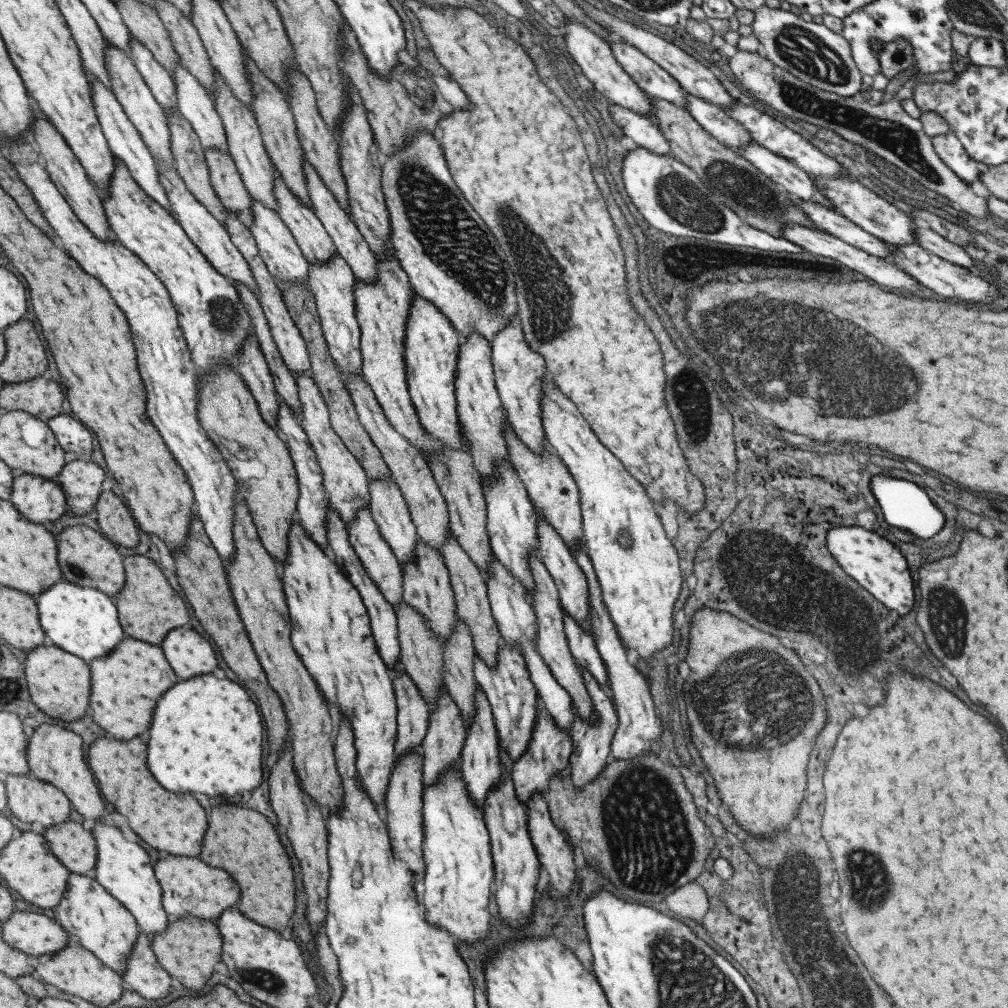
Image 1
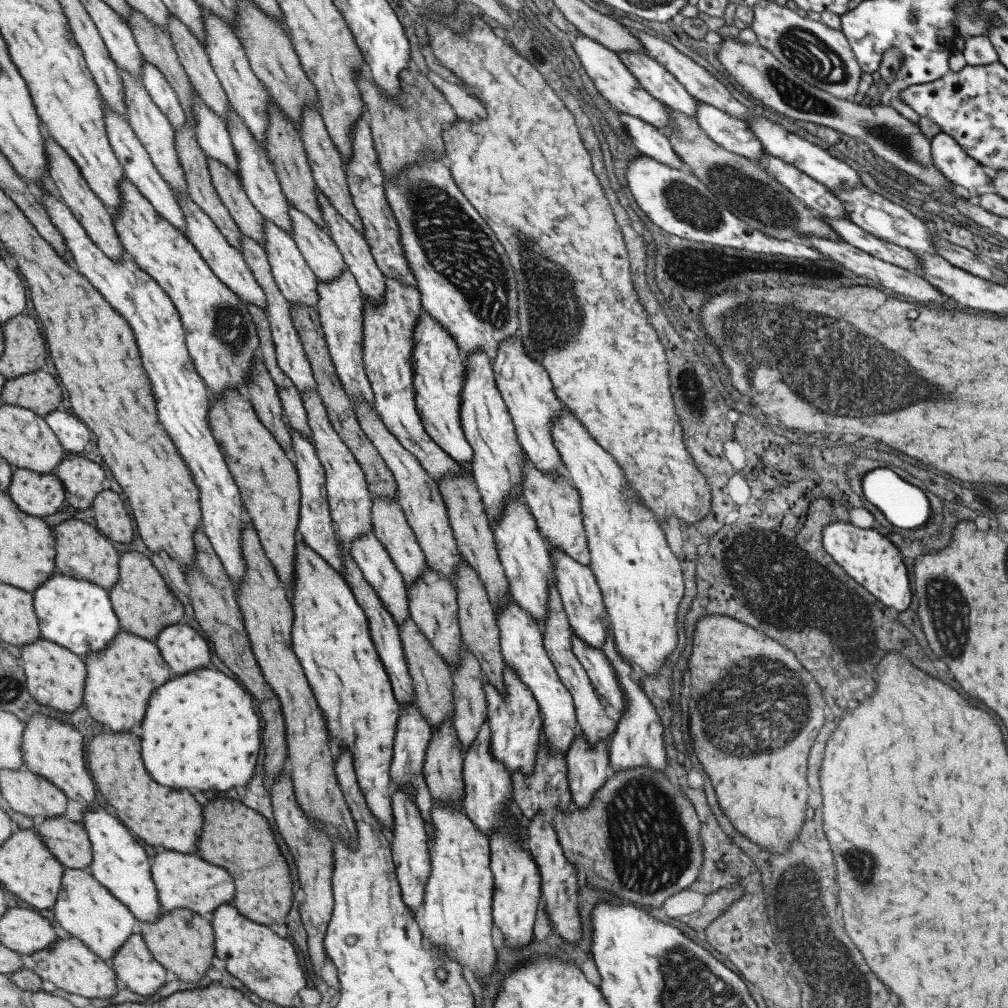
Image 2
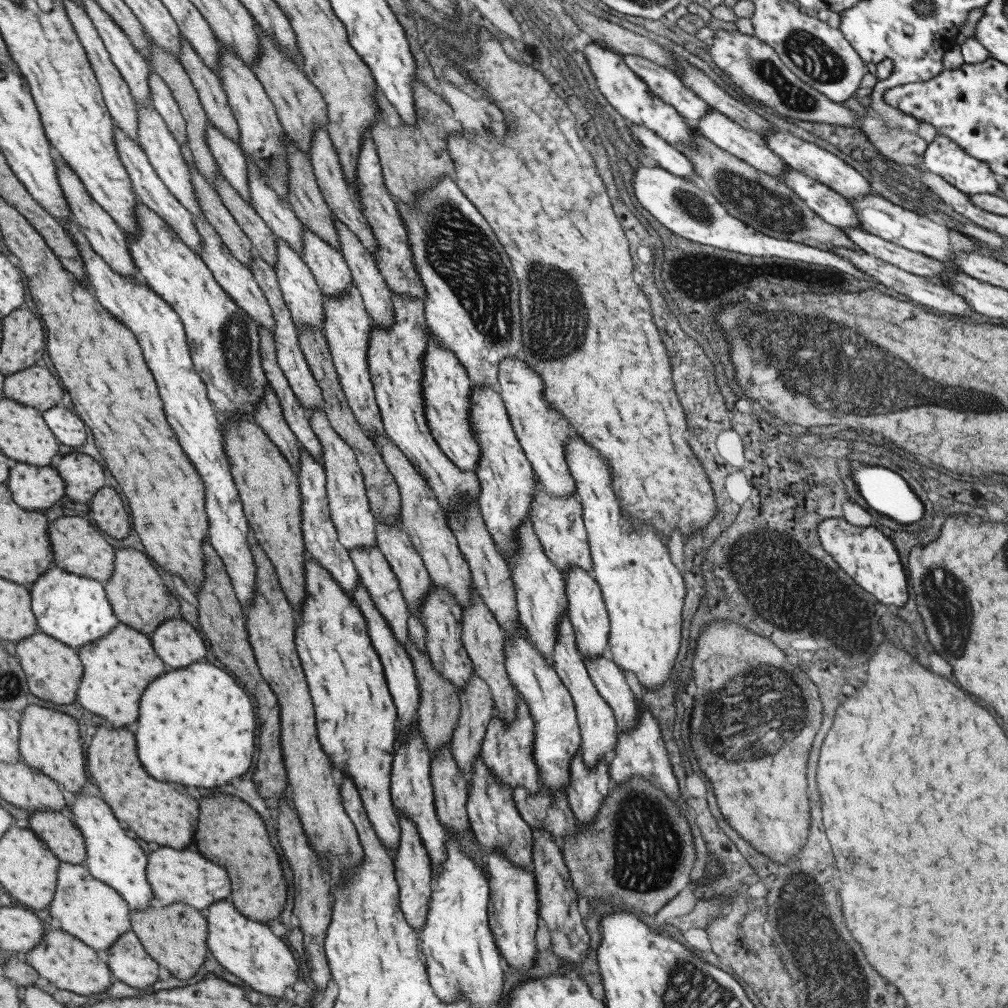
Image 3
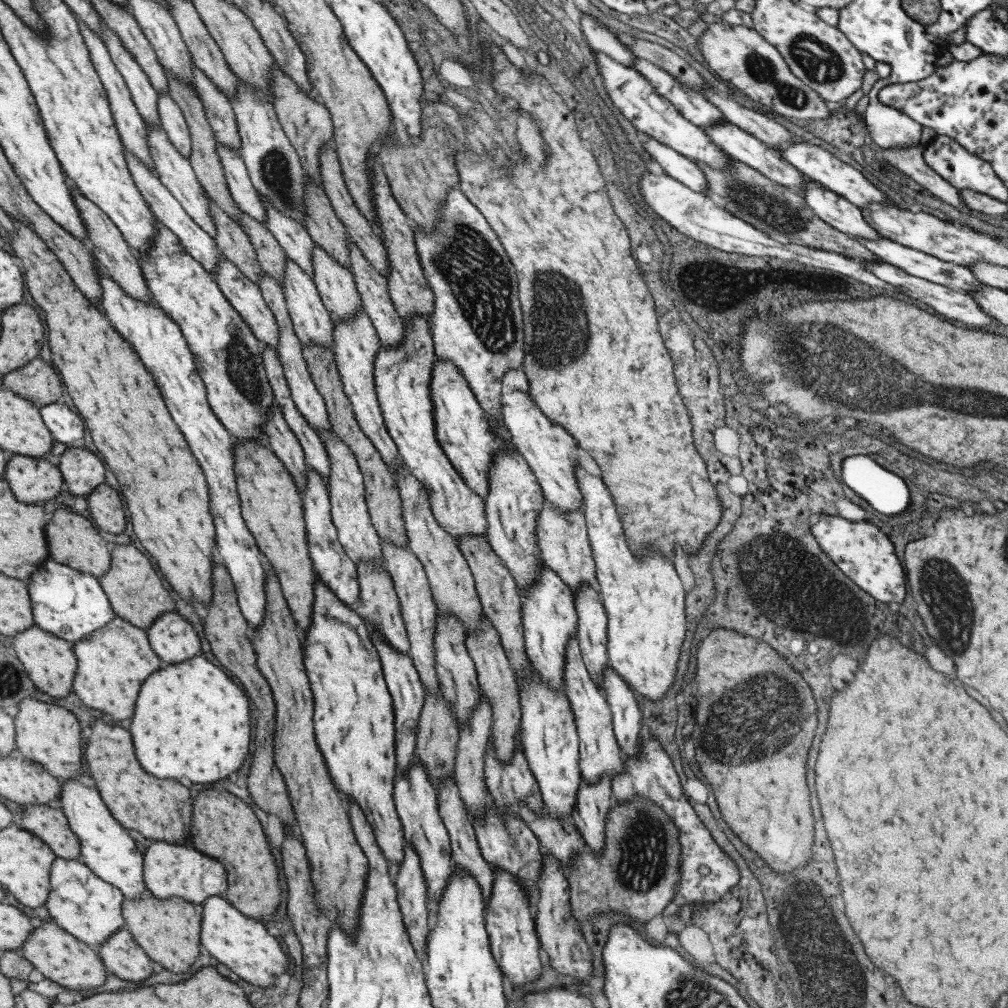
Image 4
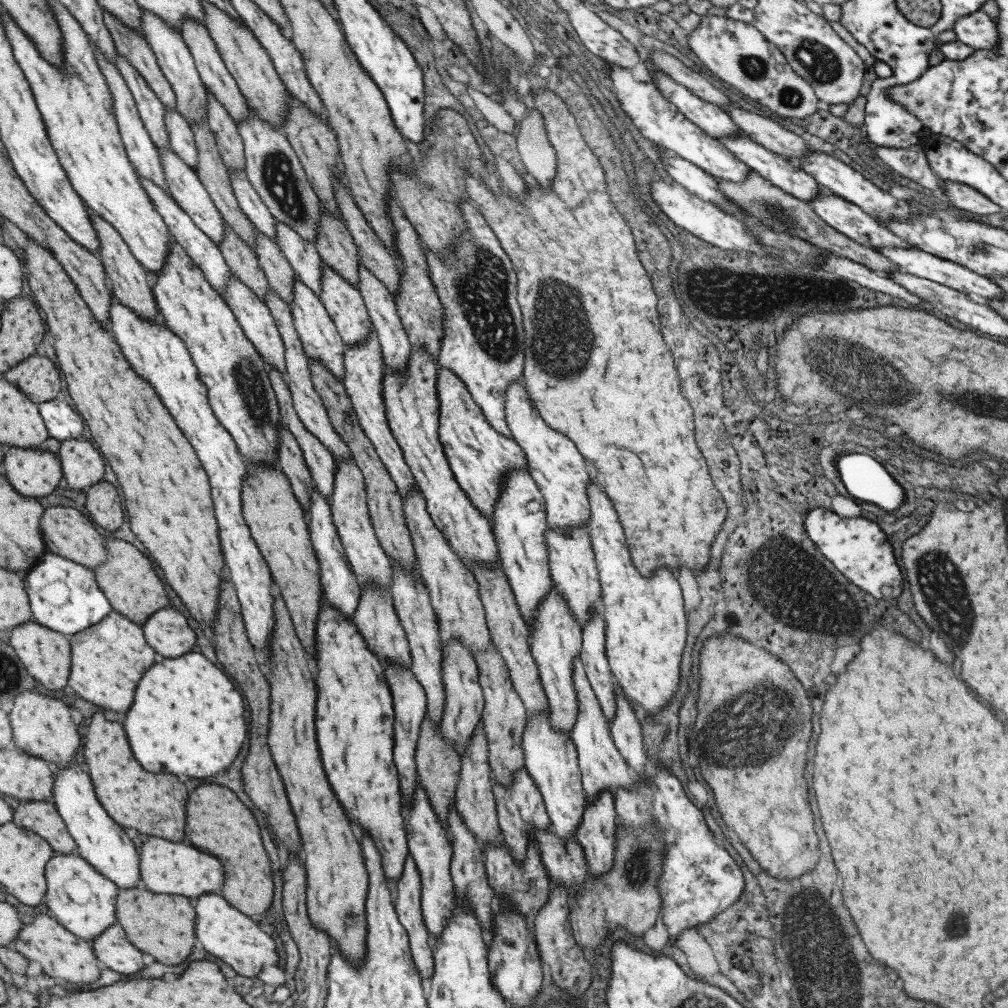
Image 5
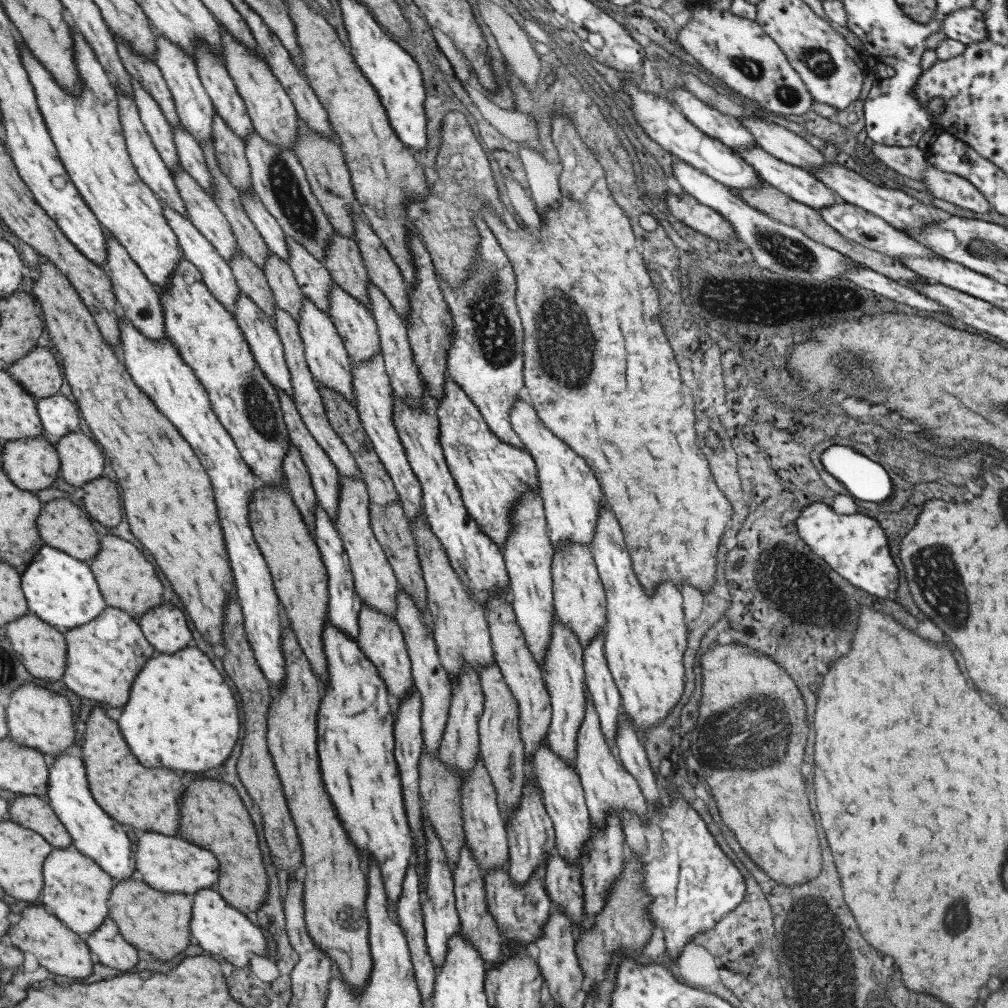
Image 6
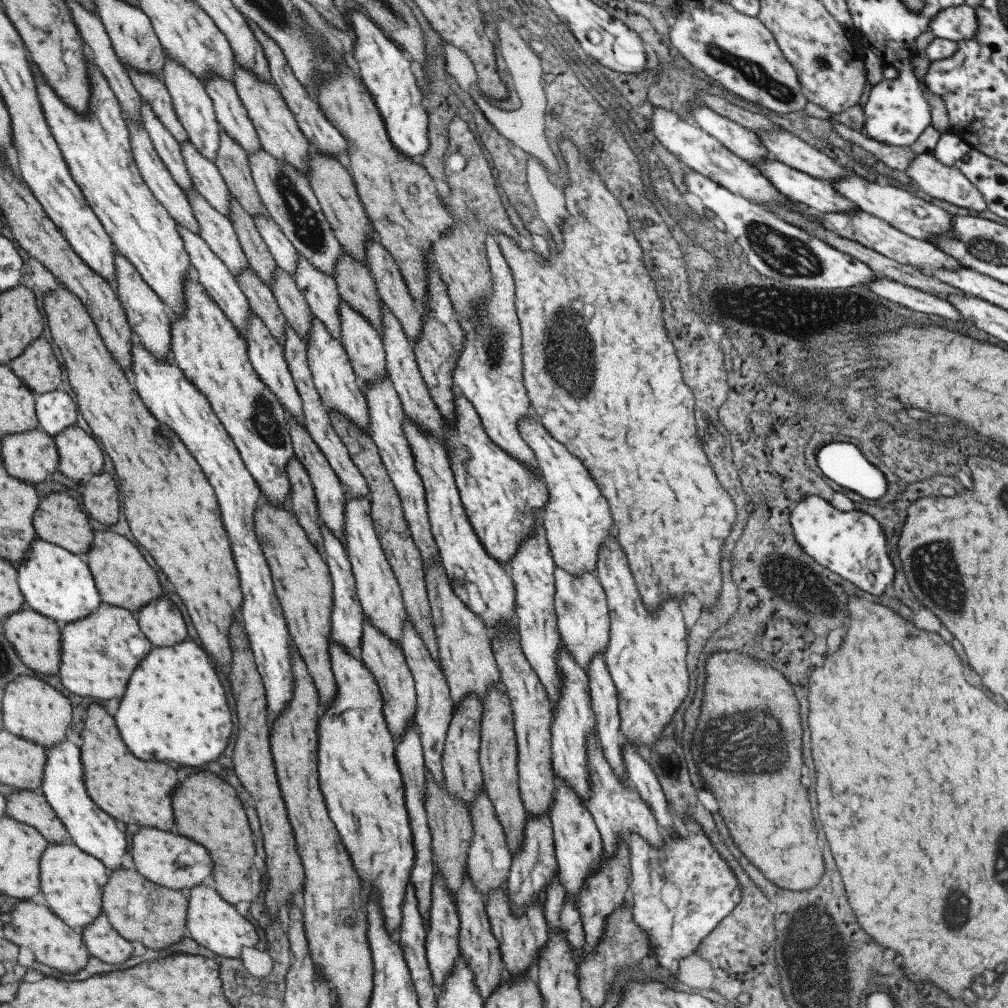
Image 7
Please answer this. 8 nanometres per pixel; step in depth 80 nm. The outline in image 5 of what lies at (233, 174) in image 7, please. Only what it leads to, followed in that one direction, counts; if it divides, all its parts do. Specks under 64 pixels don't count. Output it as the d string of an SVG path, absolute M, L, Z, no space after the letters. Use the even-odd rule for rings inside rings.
M205 91L205 97L207 97L206 122L214 136L221 164L228 172L241 172L244 170L243 145L236 123L225 108L213 98L213 94Z

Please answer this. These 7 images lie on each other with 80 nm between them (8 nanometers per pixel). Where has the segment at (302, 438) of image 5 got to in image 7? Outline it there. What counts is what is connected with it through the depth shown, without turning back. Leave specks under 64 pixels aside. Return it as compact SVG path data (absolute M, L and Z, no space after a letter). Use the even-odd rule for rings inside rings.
M285 413L286 424L288 425L288 435L290 436L290 443L292 444L292 451L295 458L304 466L308 474L312 489L314 490L314 497L316 498L317 514L320 524L323 524L337 540L339 544L345 548L345 537L343 537L343 510L345 510L345 501L347 494L343 489L343 484L329 466L327 459L323 453L317 448L317 445L312 441L309 433L305 427L301 426L291 415Z

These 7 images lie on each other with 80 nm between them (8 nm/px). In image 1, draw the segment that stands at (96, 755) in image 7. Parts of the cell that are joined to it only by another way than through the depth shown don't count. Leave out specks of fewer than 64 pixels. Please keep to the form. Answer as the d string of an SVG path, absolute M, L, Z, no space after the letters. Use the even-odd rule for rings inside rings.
M107 738L95 739L87 752L87 766L94 776L94 780L103 798L107 802L111 802L115 806L115 810L119 814L123 814L127 818L127 824L131 826L131 830L145 840L145 844L157 848L157 850L165 850L169 854L175 856L197 856L199 848L201 848L201 838L203 832L207 828L207 818L203 808L197 804L197 800L189 794L173 794L163 790L149 774L147 766L145 766L145 742L141 742L139 738L121 742L121 740L107 740Z

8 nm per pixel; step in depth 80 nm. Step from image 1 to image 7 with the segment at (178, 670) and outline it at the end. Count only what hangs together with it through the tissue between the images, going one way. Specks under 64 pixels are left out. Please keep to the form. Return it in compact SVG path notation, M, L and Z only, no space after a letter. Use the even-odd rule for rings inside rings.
M150 600L135 619L145 638L157 647L173 646L187 636L183 618L169 600Z

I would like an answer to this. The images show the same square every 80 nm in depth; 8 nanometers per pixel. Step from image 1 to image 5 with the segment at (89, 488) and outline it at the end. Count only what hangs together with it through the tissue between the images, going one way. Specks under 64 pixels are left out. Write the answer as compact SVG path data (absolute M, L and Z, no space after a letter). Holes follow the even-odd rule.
M82 436L60 441L57 452L60 471L71 490L83 492L103 476L101 456L91 446Z

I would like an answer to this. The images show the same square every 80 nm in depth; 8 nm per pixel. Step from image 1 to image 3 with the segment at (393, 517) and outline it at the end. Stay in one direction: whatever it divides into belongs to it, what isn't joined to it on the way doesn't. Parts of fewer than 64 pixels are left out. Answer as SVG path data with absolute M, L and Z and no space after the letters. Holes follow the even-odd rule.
M374 520L375 524L375 537L376 537L376 546L381 551L381 554L385 557L385 560L389 563L389 566L392 568L393 576L399 584L399 590L403 595L404 601L406 602L408 608L408 619L407 619L407 630L409 639L414 642L415 648L423 654L427 654L427 647L425 647L425 631L418 620L418 608L428 591L428 588L431 586L429 576L426 572L426 568L422 563L422 558L419 556L419 553L416 550L413 550L411 542L409 542L409 536L402 528L400 520L397 520L395 526L387 526L379 520Z

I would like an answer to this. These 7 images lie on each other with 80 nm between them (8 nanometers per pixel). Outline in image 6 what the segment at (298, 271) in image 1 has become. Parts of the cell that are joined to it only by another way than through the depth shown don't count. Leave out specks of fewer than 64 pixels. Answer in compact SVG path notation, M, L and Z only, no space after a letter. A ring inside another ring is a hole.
M303 295L301 308L298 312L298 321L296 323L304 348L304 359L315 384L325 385L333 389L350 405L354 406L355 398L352 395L350 358L341 339L336 334L336 328L333 326L331 319Z

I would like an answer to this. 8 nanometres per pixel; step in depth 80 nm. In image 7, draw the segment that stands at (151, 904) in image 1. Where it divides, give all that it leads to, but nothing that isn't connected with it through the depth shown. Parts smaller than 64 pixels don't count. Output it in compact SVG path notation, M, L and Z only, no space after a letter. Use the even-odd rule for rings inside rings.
M62 740L47 747L47 750L49 753L44 762L42 781L38 791L43 794L44 800L65 827L69 836L68 840L72 841L79 850L100 860L107 871L122 868L121 856L125 854L125 848L127 848L125 834L117 830L117 826L113 824L113 818L101 812L85 794L79 748L71 741Z

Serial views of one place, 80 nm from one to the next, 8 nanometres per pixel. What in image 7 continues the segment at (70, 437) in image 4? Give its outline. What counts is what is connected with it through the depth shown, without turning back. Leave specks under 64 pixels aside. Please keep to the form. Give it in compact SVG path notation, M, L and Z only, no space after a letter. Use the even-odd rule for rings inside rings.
M60 388L34 397L38 428L51 437L68 426L76 424L77 410L75 408L75 402Z

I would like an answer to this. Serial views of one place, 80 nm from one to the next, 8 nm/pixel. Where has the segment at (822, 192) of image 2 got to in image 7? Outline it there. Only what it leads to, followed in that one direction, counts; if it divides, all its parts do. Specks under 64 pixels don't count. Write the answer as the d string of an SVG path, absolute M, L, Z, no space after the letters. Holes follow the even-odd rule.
M861 210L856 213L830 212L820 213L819 215L822 218L822 225L826 229L837 232L843 238L854 240L879 254L885 255L887 258L895 260L895 262L908 264L919 270L925 270L925 274L930 274L930 268L943 267L953 270L957 267L963 267L954 258L951 258L949 254L941 252L930 242L903 234L884 220Z

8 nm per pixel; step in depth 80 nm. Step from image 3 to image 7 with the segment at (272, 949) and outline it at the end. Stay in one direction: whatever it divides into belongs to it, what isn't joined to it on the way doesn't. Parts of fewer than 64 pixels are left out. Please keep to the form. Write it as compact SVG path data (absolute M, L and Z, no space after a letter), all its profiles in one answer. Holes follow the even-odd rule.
M211 883L198 884L184 891L187 898L186 935L203 948L214 952L219 958L240 958L240 948L253 948L257 944L257 934L253 926L235 911L235 907L225 902Z

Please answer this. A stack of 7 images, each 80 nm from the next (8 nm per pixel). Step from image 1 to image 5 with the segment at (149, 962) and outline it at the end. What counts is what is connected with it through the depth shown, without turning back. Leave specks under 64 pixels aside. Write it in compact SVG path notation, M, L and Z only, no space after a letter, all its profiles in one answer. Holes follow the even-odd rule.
M119 923L112 924L91 941L92 951L100 967L127 976L137 974L143 968L142 952L126 939Z

